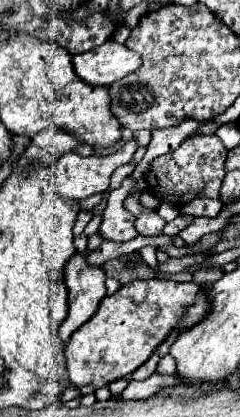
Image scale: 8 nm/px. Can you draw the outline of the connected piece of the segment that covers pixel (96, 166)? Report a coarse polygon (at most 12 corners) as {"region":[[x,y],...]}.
{"region":[[137,139],[107,157],[63,155],[55,191],[85,199],[109,187],[129,163]]}

